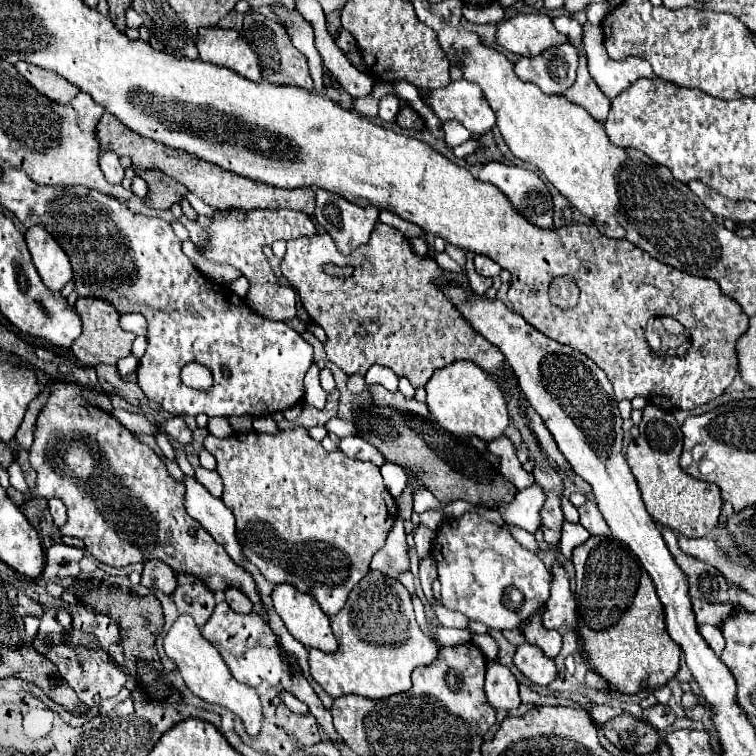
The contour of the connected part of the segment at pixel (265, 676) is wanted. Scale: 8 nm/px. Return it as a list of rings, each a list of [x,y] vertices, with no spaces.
[[[219,601],[215,605],[215,609],[213,609],[213,615],[209,617],[207,625],[201,631],[203,631],[203,635],[211,643],[215,643],[215,647],[221,653],[221,657],[231,667],[231,673],[233,673],[235,679],[239,679],[241,683],[245,683],[245,685],[249,685],[253,689],[257,689],[263,681],[267,681],[277,691],[289,691],[289,693],[293,693],[297,699],[301,699],[303,703],[309,705],[311,715],[315,715],[317,723],[325,729],[325,733],[333,741],[339,741],[341,743],[341,737],[333,729],[333,721],[331,721],[329,709],[323,707],[321,699],[311,689],[309,681],[303,677],[301,667],[297,663],[297,657],[293,653],[289,653],[289,651],[283,651],[283,649],[275,647],[277,645],[277,639],[271,633],[269,623],[261,615],[257,615],[255,611],[249,613],[249,615],[241,615],[241,613],[235,613],[227,605],[227,601]]]

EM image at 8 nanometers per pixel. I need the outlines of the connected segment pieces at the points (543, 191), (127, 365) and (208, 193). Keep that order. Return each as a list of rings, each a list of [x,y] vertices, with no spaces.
[[[485,163],[483,169],[479,171],[479,179],[501,189],[503,195],[509,199],[509,203],[515,207],[515,211],[521,217],[525,217],[529,223],[533,223],[535,227],[541,227],[541,229],[551,229],[551,225],[553,225],[553,201],[551,201],[551,195],[547,191],[545,183],[539,179],[537,173],[527,171],[523,167],[515,167],[515,165]]]
[[[129,355],[129,357],[121,359],[121,361],[117,363],[117,369],[119,369],[119,375],[121,375],[121,377],[125,377],[125,375],[129,375],[129,373],[137,371],[137,365],[139,365],[139,361],[137,361],[137,359],[133,357],[133,355]]]
[[[107,111],[103,113],[99,125],[97,125],[99,141],[101,141],[101,151],[111,149],[119,157],[127,155],[133,161],[133,169],[143,167],[143,169],[161,169],[175,181],[183,183],[193,195],[203,199],[207,205],[217,207],[217,209],[229,209],[229,207],[239,207],[239,209],[293,209],[293,211],[303,211],[307,215],[313,215],[315,211],[315,191],[311,187],[301,187],[301,189],[277,189],[269,187],[251,179],[241,179],[239,175],[233,175],[229,171],[221,171],[221,167],[213,163],[205,163],[203,159],[197,159],[195,155],[185,155],[185,151],[173,151],[165,147],[163,143],[157,143],[153,139],[145,139],[131,129],[127,129],[117,117],[109,115]]]

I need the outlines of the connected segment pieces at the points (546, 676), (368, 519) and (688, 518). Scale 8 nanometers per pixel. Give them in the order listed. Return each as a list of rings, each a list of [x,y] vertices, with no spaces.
[[[521,643],[517,647],[513,661],[515,661],[517,669],[533,685],[549,685],[557,677],[557,669],[555,669],[553,659],[545,657],[545,653],[531,643]]]
[[[291,427],[291,429],[283,429],[275,435],[269,435],[269,433],[257,433],[257,431],[249,431],[249,433],[235,433],[235,435],[229,435],[229,437],[213,437],[209,435],[205,439],[205,449],[211,451],[217,459],[217,473],[221,475],[223,479],[223,503],[233,511],[235,515],[235,523],[237,523],[237,539],[239,539],[239,545],[243,549],[243,555],[247,561],[251,561],[253,565],[257,565],[257,569],[261,571],[261,575],[265,579],[269,579],[271,583],[293,583],[299,591],[303,593],[309,593],[313,595],[321,609],[333,617],[347,601],[349,597],[349,591],[365,577],[365,573],[369,571],[369,565],[371,565],[371,559],[373,555],[383,547],[385,539],[387,539],[387,533],[391,531],[393,527],[393,521],[397,519],[397,507],[395,507],[395,499],[389,495],[389,491],[385,489],[383,485],[383,477],[379,473],[379,469],[373,465],[373,463],[365,463],[365,461],[357,461],[357,459],[349,459],[345,457],[339,449],[335,453],[327,453],[321,443],[317,443],[309,431],[305,427]]]
[[[649,403],[643,409],[643,421],[639,423],[639,437],[633,439],[633,443],[627,447],[627,463],[629,463],[631,473],[635,475],[635,479],[639,483],[643,503],[645,503],[649,515],[653,517],[653,521],[657,521],[657,525],[669,527],[685,537],[709,537],[711,531],[715,529],[715,525],[719,523],[721,505],[723,505],[721,493],[719,493],[719,487],[715,483],[701,481],[701,479],[687,475],[679,465],[681,453],[683,453],[683,433],[679,429],[679,423],[675,421],[675,417],[671,413],[661,411],[659,407],[653,407]]]

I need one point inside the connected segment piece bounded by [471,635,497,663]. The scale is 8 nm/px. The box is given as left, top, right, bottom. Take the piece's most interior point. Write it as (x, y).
(484, 642)

